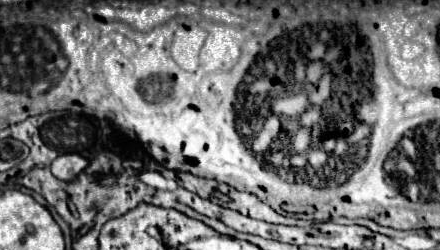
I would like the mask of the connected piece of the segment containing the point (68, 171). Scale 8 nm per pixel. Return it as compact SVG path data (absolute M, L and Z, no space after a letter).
M65 153L65 155L59 155L55 161L53 161L53 175L61 181L71 181L75 179L85 167L87 167L87 159L83 159L81 155L77 153Z

